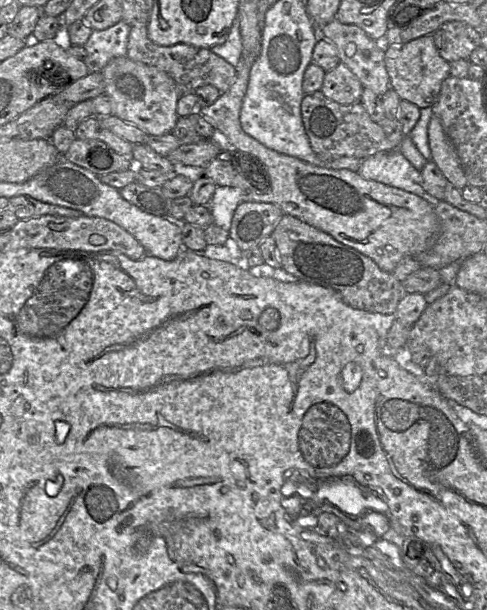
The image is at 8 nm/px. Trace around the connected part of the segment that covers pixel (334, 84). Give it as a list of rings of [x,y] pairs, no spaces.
[[[340,61],[325,73],[320,90],[327,98],[339,104],[352,104],[360,100],[363,86],[353,72]]]

